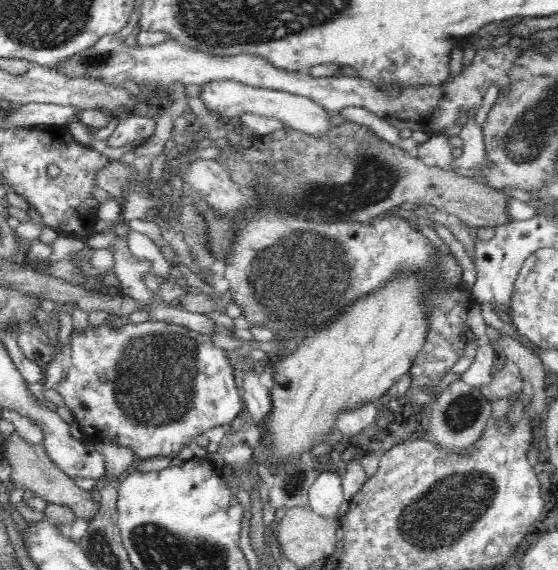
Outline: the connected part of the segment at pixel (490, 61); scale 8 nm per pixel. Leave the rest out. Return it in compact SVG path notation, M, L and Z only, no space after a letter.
M116 34L101 37L95 45L86 51L80 51L72 59L62 61L54 67L66 77L93 77L110 85L124 85L134 81L139 87L147 89L163 88L170 90L173 83L184 85L202 85L207 81L229 79L252 87L287 91L314 100L327 111L340 112L346 107L364 107L374 115L389 120L398 130L411 129L423 131L428 136L444 134L446 129L459 123L462 109L478 110L488 87L499 85L500 94L510 89L509 71L519 59L517 47L504 44L500 47L483 48L476 51L476 56L468 65L462 66L462 72L450 76L441 86L406 86L403 88L378 88L372 81L362 77L345 77L335 75L314 77L306 72L278 69L256 55L241 54L235 57L218 57L194 51L184 47L175 39L168 39L153 46L128 46L118 39Z

